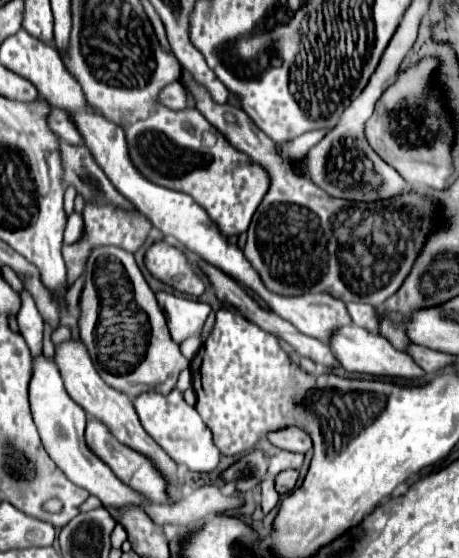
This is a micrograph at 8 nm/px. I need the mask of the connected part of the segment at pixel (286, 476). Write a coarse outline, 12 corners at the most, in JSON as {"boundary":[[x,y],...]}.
{"boundary":[[284,470],[276,476],[280,496],[294,490],[298,470]]}

